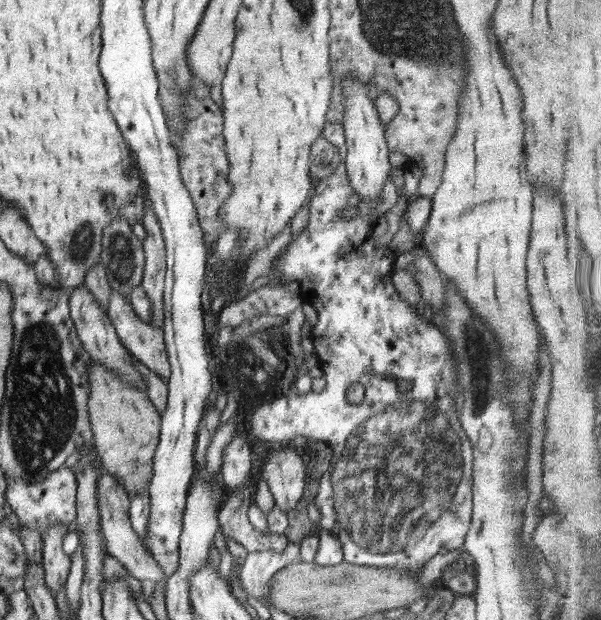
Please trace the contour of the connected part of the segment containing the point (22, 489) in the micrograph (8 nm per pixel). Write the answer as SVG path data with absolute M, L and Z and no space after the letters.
M62 466L51 472L44 482L26 482L5 477L7 482L6 500L20 524L30 530L37 530L41 536L50 528L71 526L76 519L77 480L73 470Z

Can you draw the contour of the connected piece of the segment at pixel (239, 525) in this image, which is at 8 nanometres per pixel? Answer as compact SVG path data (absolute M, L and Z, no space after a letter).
M252 478L244 481L244 484L228 497L218 512L218 524L225 536L242 544L249 552L260 550L273 550L284 552L288 550L289 541L285 534L270 533L269 536L261 536L261 532L255 530L247 517L249 506L253 503L254 490Z

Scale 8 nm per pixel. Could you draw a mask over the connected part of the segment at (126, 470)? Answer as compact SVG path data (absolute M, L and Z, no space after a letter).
M92 360L92 364L88 365L87 368L88 373L90 373L88 374L90 394L87 405L93 432L92 442L97 448L103 468L110 474L116 475L120 488L132 498L146 489L149 480L152 478L153 456L159 443L161 429L161 414L146 393L140 392L136 386L128 386L126 382L122 382L116 374L108 372L104 365L94 364L94 360Z

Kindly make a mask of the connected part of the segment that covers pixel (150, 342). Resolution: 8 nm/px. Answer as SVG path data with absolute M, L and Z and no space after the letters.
M112 289L110 293L110 304L108 304L107 318L111 321L119 336L123 346L136 357L141 363L144 363L150 372L154 372L164 384L168 384L172 371L165 347L164 333L158 328L152 328L148 323L142 321L133 310L131 302L128 302L123 294Z

